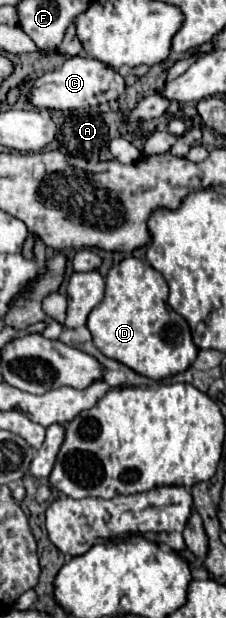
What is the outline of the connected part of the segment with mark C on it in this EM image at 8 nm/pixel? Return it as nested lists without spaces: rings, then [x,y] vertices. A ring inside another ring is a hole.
[[[76,54],[66,58],[60,68],[36,78],[28,98],[34,106],[40,106],[40,108],[74,110],[74,108],[86,108],[86,106],[98,106],[98,104],[110,102],[118,98],[124,92],[124,88],[126,88],[126,82],[118,70],[114,70],[112,66],[106,66],[104,62],[88,54]]]

